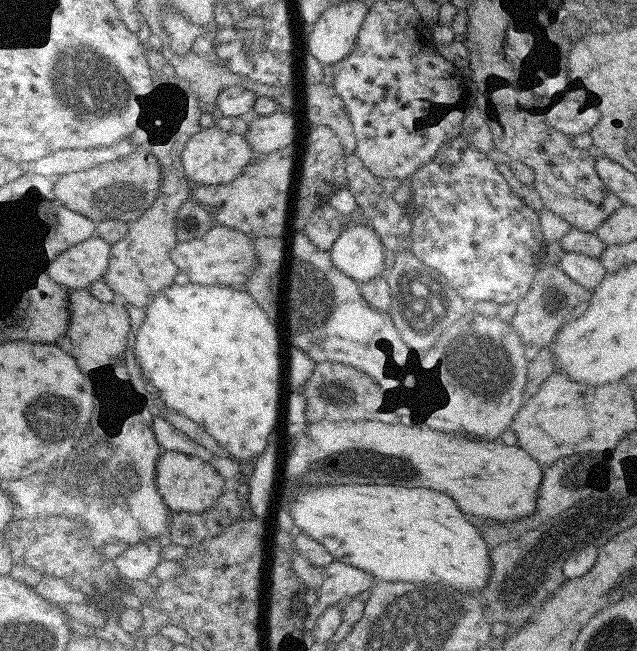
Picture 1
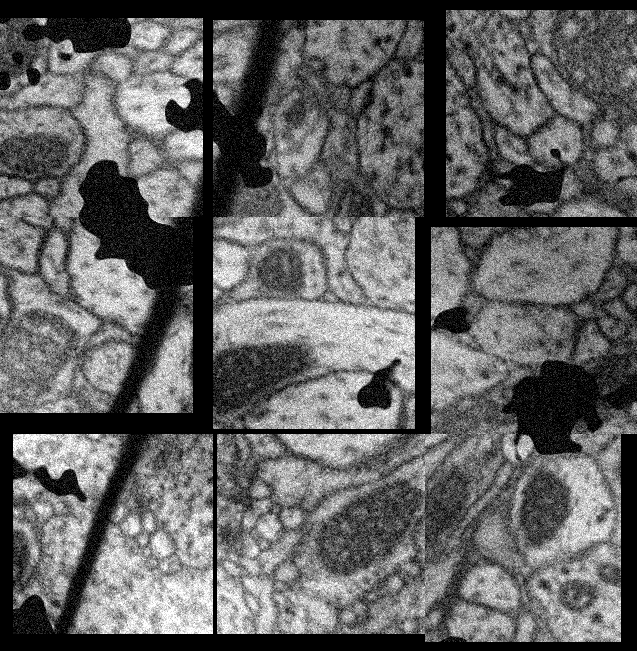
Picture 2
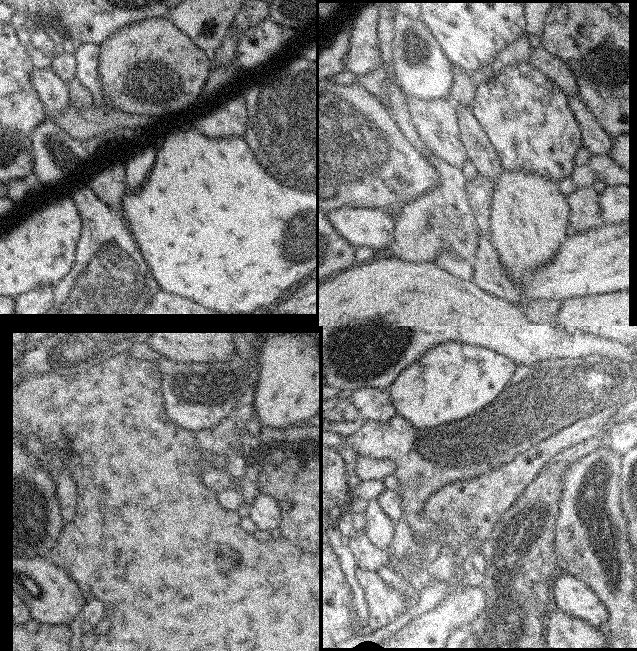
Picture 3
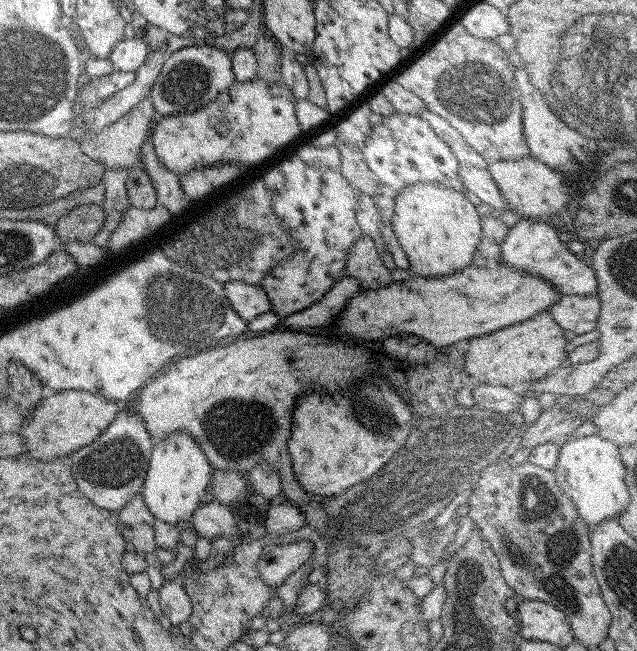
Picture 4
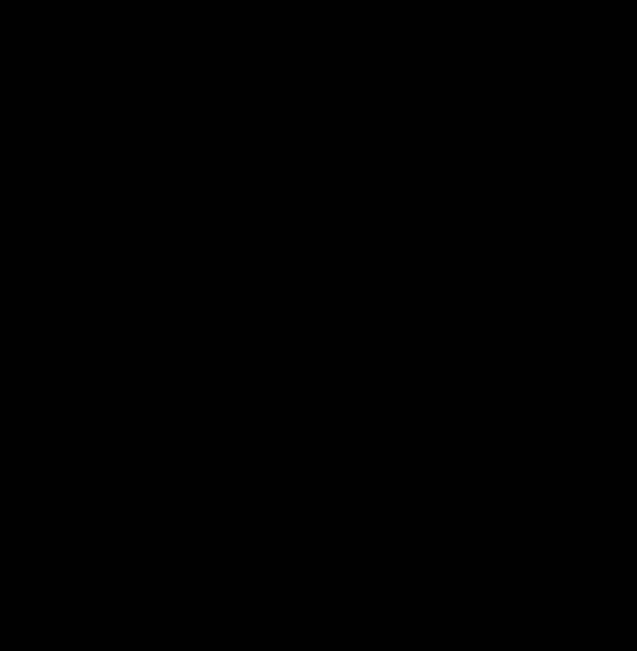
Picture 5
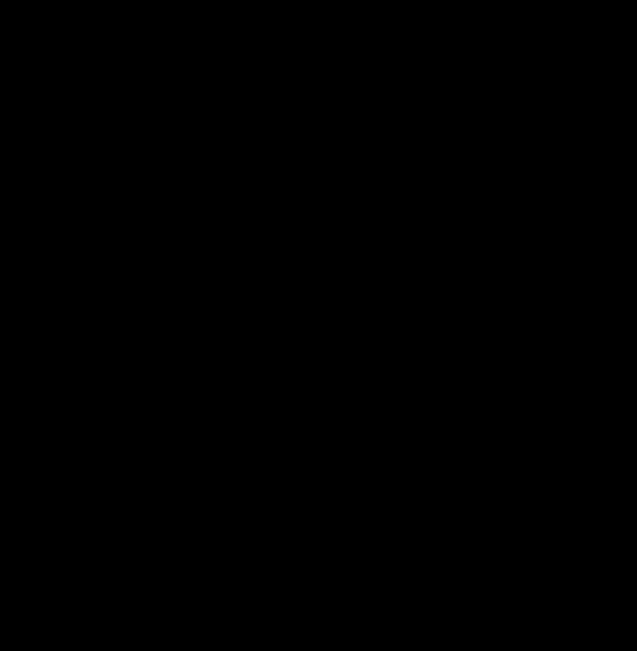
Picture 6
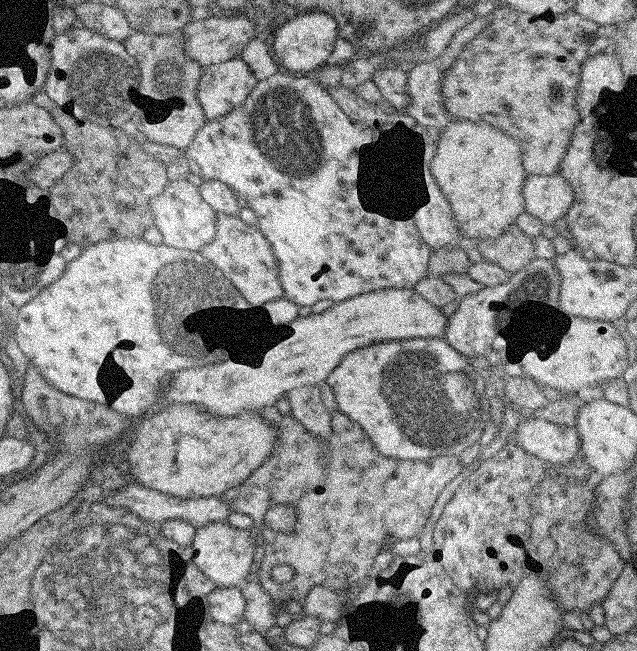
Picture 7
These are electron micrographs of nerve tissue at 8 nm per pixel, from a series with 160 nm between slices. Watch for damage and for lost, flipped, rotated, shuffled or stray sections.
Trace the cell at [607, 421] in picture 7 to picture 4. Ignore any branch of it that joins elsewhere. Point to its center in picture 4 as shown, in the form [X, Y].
[590, 473]

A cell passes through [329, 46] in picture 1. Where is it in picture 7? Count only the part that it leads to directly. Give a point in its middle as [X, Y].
[303, 44]

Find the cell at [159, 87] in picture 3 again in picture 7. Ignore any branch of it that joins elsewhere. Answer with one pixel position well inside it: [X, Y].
[0, 138]

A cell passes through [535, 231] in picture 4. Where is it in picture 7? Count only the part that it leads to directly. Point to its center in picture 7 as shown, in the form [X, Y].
[489, 321]

